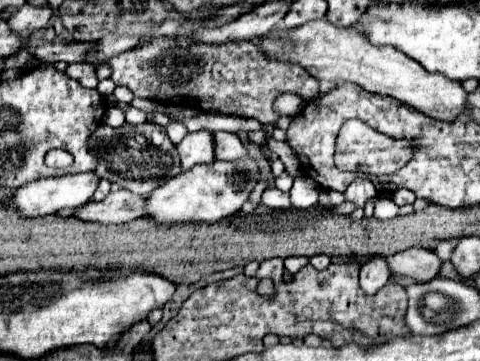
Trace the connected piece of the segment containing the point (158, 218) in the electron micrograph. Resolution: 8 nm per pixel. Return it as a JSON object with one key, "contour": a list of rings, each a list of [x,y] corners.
{"contour":[[[252,157],[238,159],[236,163],[214,161],[210,165],[196,165],[168,179],[146,197],[146,217],[156,223],[216,223],[234,215],[256,183],[258,165]]]}

